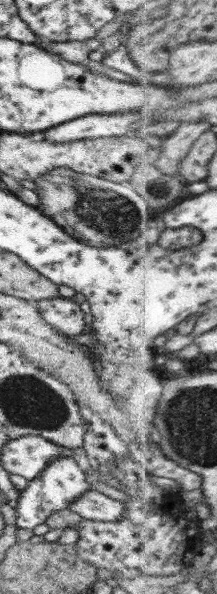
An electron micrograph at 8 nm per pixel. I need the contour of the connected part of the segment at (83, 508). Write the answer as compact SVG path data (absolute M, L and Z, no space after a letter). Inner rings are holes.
M93 489L83 492L68 508L78 513L83 520L100 522L117 521L125 511L123 501L112 499Z

